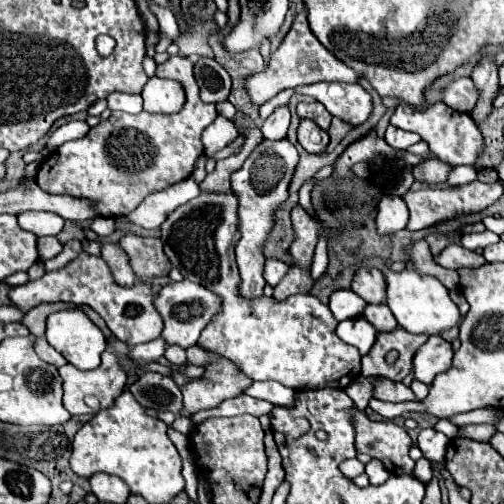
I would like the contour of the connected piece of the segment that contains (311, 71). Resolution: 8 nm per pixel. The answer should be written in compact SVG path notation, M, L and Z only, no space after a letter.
M301 11L295 15L295 21L289 29L289 33L285 35L285 39L281 41L281 45L277 47L277 51L271 53L269 63L265 65L265 69L261 73L253 73L245 79L245 91L251 99L251 103L255 107L261 107L263 103L267 103L269 99L273 99L279 91L289 89L289 87L297 87L297 85L309 85L309 83L319 83L319 81L347 81L347 83L355 83L359 79L359 75L349 69L345 63L337 61L337 57L333 57L321 43L319 39L313 35L309 23L307 23L307 11Z

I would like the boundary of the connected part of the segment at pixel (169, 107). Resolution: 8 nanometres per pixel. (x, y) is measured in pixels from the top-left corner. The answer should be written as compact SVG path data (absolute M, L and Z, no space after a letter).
M149 77L143 91L143 109L149 113L173 115L179 113L185 105L185 91L175 79Z

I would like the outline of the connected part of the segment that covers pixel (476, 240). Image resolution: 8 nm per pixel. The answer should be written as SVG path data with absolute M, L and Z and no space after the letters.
M483 231L483 233L463 235L461 245L463 245L465 249L475 251L475 249L483 249L483 247L487 247L487 245L491 245L491 243L497 243L497 241L499 241L499 235L495 235L495 233L491 233L491 231Z

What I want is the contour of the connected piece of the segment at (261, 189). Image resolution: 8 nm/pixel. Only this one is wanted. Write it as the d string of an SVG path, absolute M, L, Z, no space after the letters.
M287 137L279 141L263 139L247 157L243 167L231 175L231 191L239 199L237 215L239 215L239 233L241 233L241 239L235 247L235 255L243 279L241 289L247 297L261 297L263 287L267 285L263 279L263 267L265 267L263 247L271 235L275 223L275 211L289 197L289 185L297 169L297 163L299 163L299 153Z

